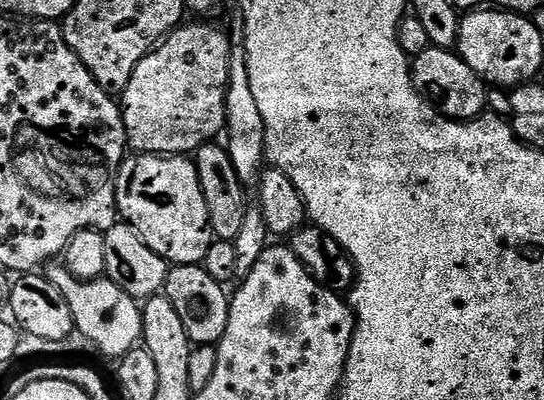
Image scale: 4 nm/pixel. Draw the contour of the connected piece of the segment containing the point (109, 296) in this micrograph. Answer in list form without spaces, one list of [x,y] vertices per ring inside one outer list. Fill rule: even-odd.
[[[62,263],[47,264],[44,276],[50,280],[52,287],[58,288],[60,295],[64,295],[64,300],[72,310],[75,330],[79,334],[83,333],[104,356],[111,359],[123,357],[142,341],[142,310],[139,302],[120,291],[116,283],[108,279],[82,281]]]

